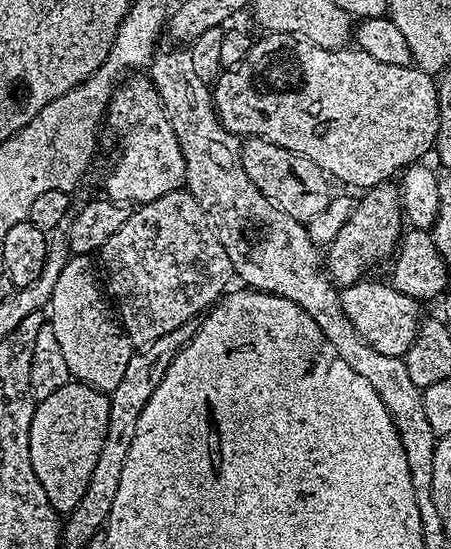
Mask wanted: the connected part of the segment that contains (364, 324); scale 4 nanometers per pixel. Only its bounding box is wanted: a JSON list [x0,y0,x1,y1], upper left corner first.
[340,277,423,357]

